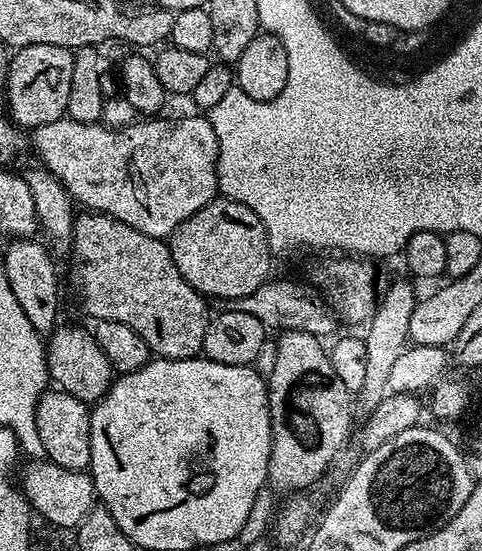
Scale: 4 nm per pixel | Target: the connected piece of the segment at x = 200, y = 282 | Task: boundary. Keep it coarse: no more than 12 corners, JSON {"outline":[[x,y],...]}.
{"outline":[[211,200],[166,243],[205,298],[268,283],[274,253],[250,206]]}

